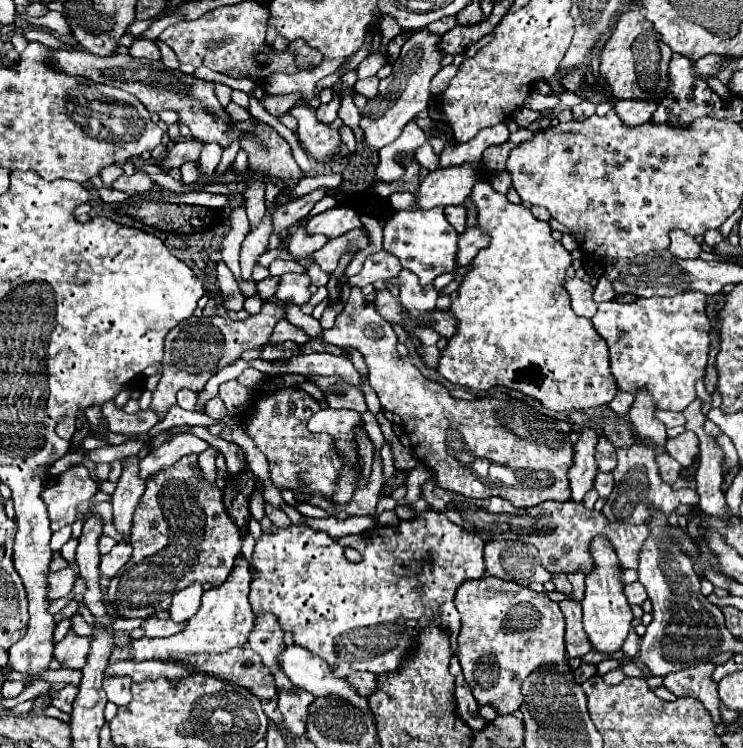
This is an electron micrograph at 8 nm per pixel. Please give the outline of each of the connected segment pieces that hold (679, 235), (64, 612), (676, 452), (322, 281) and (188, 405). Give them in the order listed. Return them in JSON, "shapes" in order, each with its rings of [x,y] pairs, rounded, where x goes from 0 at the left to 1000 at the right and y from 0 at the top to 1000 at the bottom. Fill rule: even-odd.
{"shapes":[[[[903,310],[903,332],[900,337],[911,345],[941,345],[941,337],[943,337],[943,329],[933,321],[933,316],[922,313],[922,310]]],[[[102,795],[92,809],[74,822],[74,834],[77,836],[82,829],[85,829],[85,826],[93,826],[100,822],[104,818],[105,807],[110,801],[110,795]]],[[[919,578],[911,586],[900,586],[895,599],[917,623],[927,626],[933,620],[933,612],[941,607],[941,588],[935,578]]],[[[421,353],[421,356],[413,361],[413,366],[416,366],[416,372],[419,372],[419,380],[424,380],[424,382],[437,382],[440,374],[443,374],[443,366],[435,364],[427,353]]],[[[241,521],[241,524],[238,524],[238,540],[241,540],[246,548],[260,548],[262,540],[265,540],[265,527],[257,524],[257,521]]]]}

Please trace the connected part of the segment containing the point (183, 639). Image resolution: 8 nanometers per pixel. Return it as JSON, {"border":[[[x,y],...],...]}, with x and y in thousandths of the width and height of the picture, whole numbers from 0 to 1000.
{"border":[[[327,743],[316,746],[316,757],[311,770],[303,775],[303,781],[284,786],[273,791],[271,813],[268,818],[252,829],[249,842],[227,850],[227,853],[179,853],[174,845],[152,845],[155,861],[152,866],[166,866],[171,864],[176,872],[179,885],[195,885],[195,882],[219,882],[227,885],[236,877],[252,877],[252,874],[300,874],[311,866],[327,866],[335,856],[343,821],[338,818],[335,810],[335,751]]]}

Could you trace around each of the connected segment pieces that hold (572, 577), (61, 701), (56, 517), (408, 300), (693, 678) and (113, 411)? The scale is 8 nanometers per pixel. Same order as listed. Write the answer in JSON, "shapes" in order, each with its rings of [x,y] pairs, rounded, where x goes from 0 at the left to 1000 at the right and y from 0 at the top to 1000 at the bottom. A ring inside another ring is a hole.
{"shapes":[[[[774,765],[774,767],[766,767],[763,773],[771,781],[771,791],[769,791],[771,802],[782,805],[785,802],[785,794],[787,794],[787,770],[782,765]]],[[[87,917],[85,922],[79,922],[74,930],[69,930],[69,941],[90,955],[98,952],[98,936],[104,930],[104,917]]],[[[114,620],[96,623],[82,636],[71,639],[58,655],[58,668],[69,690],[69,709],[77,711],[85,703],[96,703],[104,695],[104,679],[133,658],[131,644],[122,639]]],[[[542,361],[537,366],[540,374],[540,406],[545,409],[545,414],[559,425],[559,428],[569,428],[569,422],[575,417],[583,417],[585,412],[585,401],[588,401],[588,388],[583,385],[583,380],[577,382],[564,382],[561,369],[556,364]]],[[[941,888],[935,893],[922,893],[919,898],[903,898],[895,904],[892,914],[908,928],[908,930],[935,930],[946,939],[946,944],[954,949],[960,968],[973,968],[968,955],[968,930],[965,930],[965,912],[957,906],[957,898],[962,896],[962,888]]],[[[152,537],[139,540],[136,551],[144,559],[147,575],[157,580],[168,580],[168,583],[195,580],[214,564],[214,556],[209,556],[203,548],[187,548],[184,553],[168,553]]]]}

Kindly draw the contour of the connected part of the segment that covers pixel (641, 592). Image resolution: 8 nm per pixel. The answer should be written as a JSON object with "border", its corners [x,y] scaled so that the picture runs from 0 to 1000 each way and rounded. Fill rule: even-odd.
{"border":[[[860,778],[841,781],[841,783],[838,783],[838,791],[841,791],[847,807],[865,807],[865,805],[871,802],[871,791],[868,791],[865,781],[860,781]]]}

